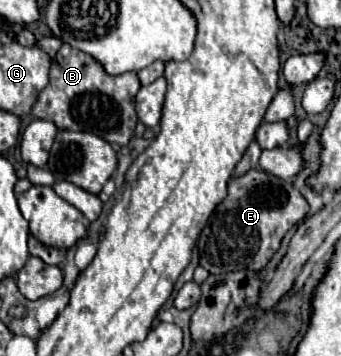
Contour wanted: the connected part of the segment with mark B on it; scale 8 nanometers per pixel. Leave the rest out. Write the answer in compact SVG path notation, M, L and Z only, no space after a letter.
M63 44L53 58L49 84L33 106L33 116L51 120L57 124L57 128L63 130L91 132L111 144L117 142L119 146L125 146L131 140L137 124L135 96L139 88L141 84L135 72L125 72L111 78L91 56Z

